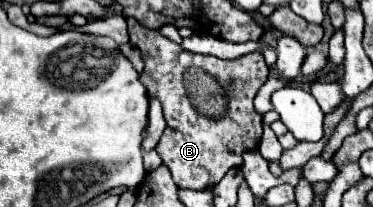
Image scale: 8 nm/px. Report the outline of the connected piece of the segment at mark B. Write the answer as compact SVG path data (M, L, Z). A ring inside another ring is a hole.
M127 17L127 23L129 23L129 43L141 51L145 61L145 71L141 73L143 75L141 81L147 87L149 97L155 95L163 105L163 117L167 121L167 127L159 139L157 153L163 159L163 163L169 167L177 187L203 191L207 183L219 183L229 169L241 169L243 153L255 151L263 135L263 115L259 115L253 107L253 99L259 87L267 81L267 65L263 55L257 51L227 61L211 55L191 53L191 65L209 71L213 77L217 77L219 83L223 83L223 87L231 87L229 85L231 81L237 85L233 107L227 107L227 115L215 121L199 115L187 97L185 81L183 81L185 67L181 63L183 49L177 43L163 37L157 29L145 29L139 21L131 17Z

